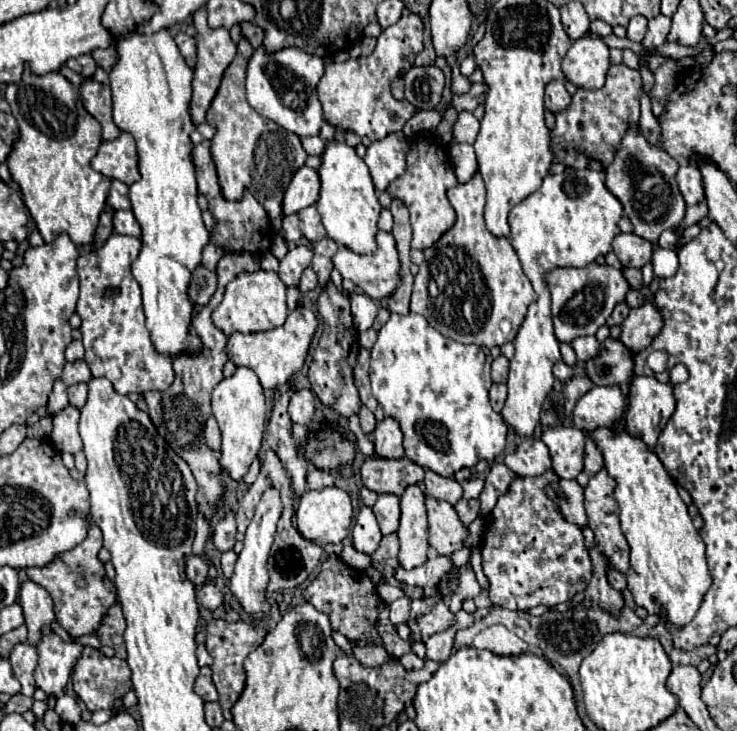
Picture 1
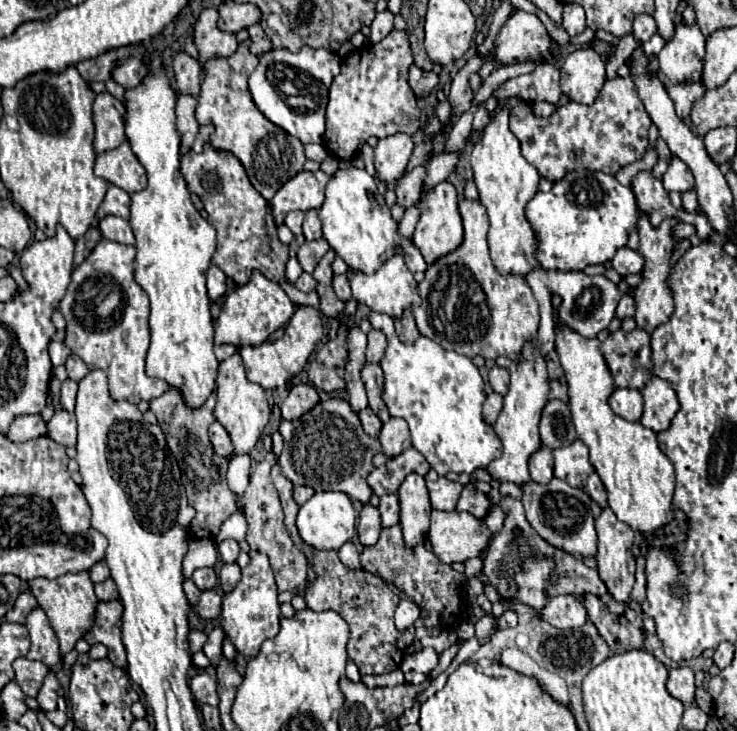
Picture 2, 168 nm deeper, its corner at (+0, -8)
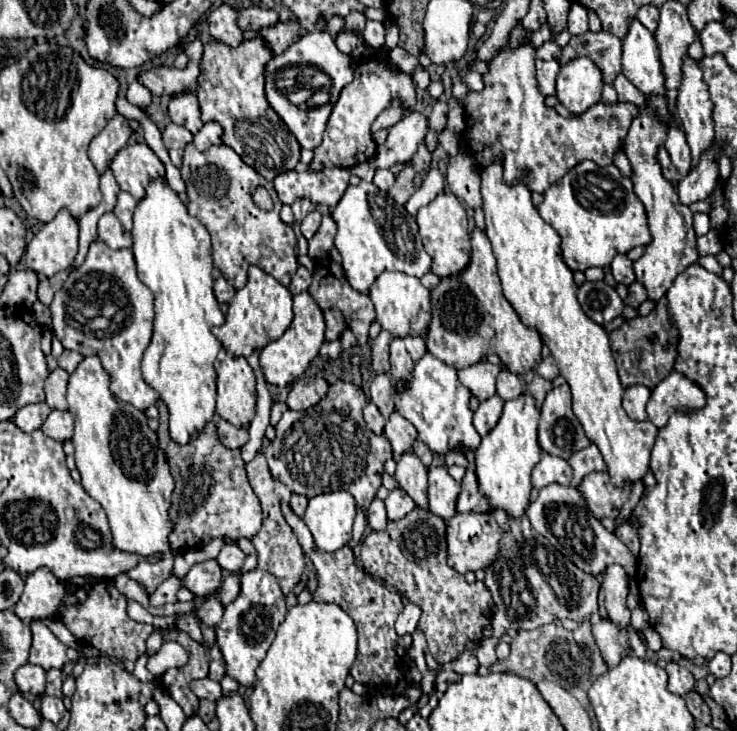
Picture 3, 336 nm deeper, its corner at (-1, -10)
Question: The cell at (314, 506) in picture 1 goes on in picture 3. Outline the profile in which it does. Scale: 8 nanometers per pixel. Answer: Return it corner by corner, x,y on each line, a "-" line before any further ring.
346,490
314,496
308,502
304,522
310,528
314,542
324,552
334,552
352,538
356,518
356,502

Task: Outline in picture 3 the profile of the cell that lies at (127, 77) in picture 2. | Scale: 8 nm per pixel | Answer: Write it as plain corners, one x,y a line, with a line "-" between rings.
196,38
190,44
190,64
184,70
178,68
152,68
140,74
140,82
150,88
156,96
176,96
182,92
194,92
196,80
200,74
200,58
202,58
202,42

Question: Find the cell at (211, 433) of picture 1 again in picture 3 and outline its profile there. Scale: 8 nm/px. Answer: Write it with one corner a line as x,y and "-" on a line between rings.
218,420
218,440
228,448
242,448
248,442
248,426
234,426
228,420

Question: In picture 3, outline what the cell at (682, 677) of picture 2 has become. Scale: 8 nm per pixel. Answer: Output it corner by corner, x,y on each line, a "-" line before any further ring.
670,662
666,666
666,672
668,672
668,690
672,694
678,694
678,696
684,696
692,690
694,686
694,676
690,674
688,668
676,664
676,662

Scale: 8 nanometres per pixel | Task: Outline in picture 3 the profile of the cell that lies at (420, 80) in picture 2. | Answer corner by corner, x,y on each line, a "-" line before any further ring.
394,46
392,50
388,50
388,56
392,58
392,62
394,62
402,72
414,74
414,70
416,70
416,66
418,66
418,58
416,58
416,56
408,54
408,52
406,52
404,48
400,48
400,46

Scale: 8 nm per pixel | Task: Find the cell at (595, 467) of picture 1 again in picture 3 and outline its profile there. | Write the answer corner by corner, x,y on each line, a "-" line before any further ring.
590,472
588,476
582,478
582,482
576,488
582,492
586,506
598,520
602,520
602,518
616,520
624,502
628,500
632,482
614,486
610,482
608,472

